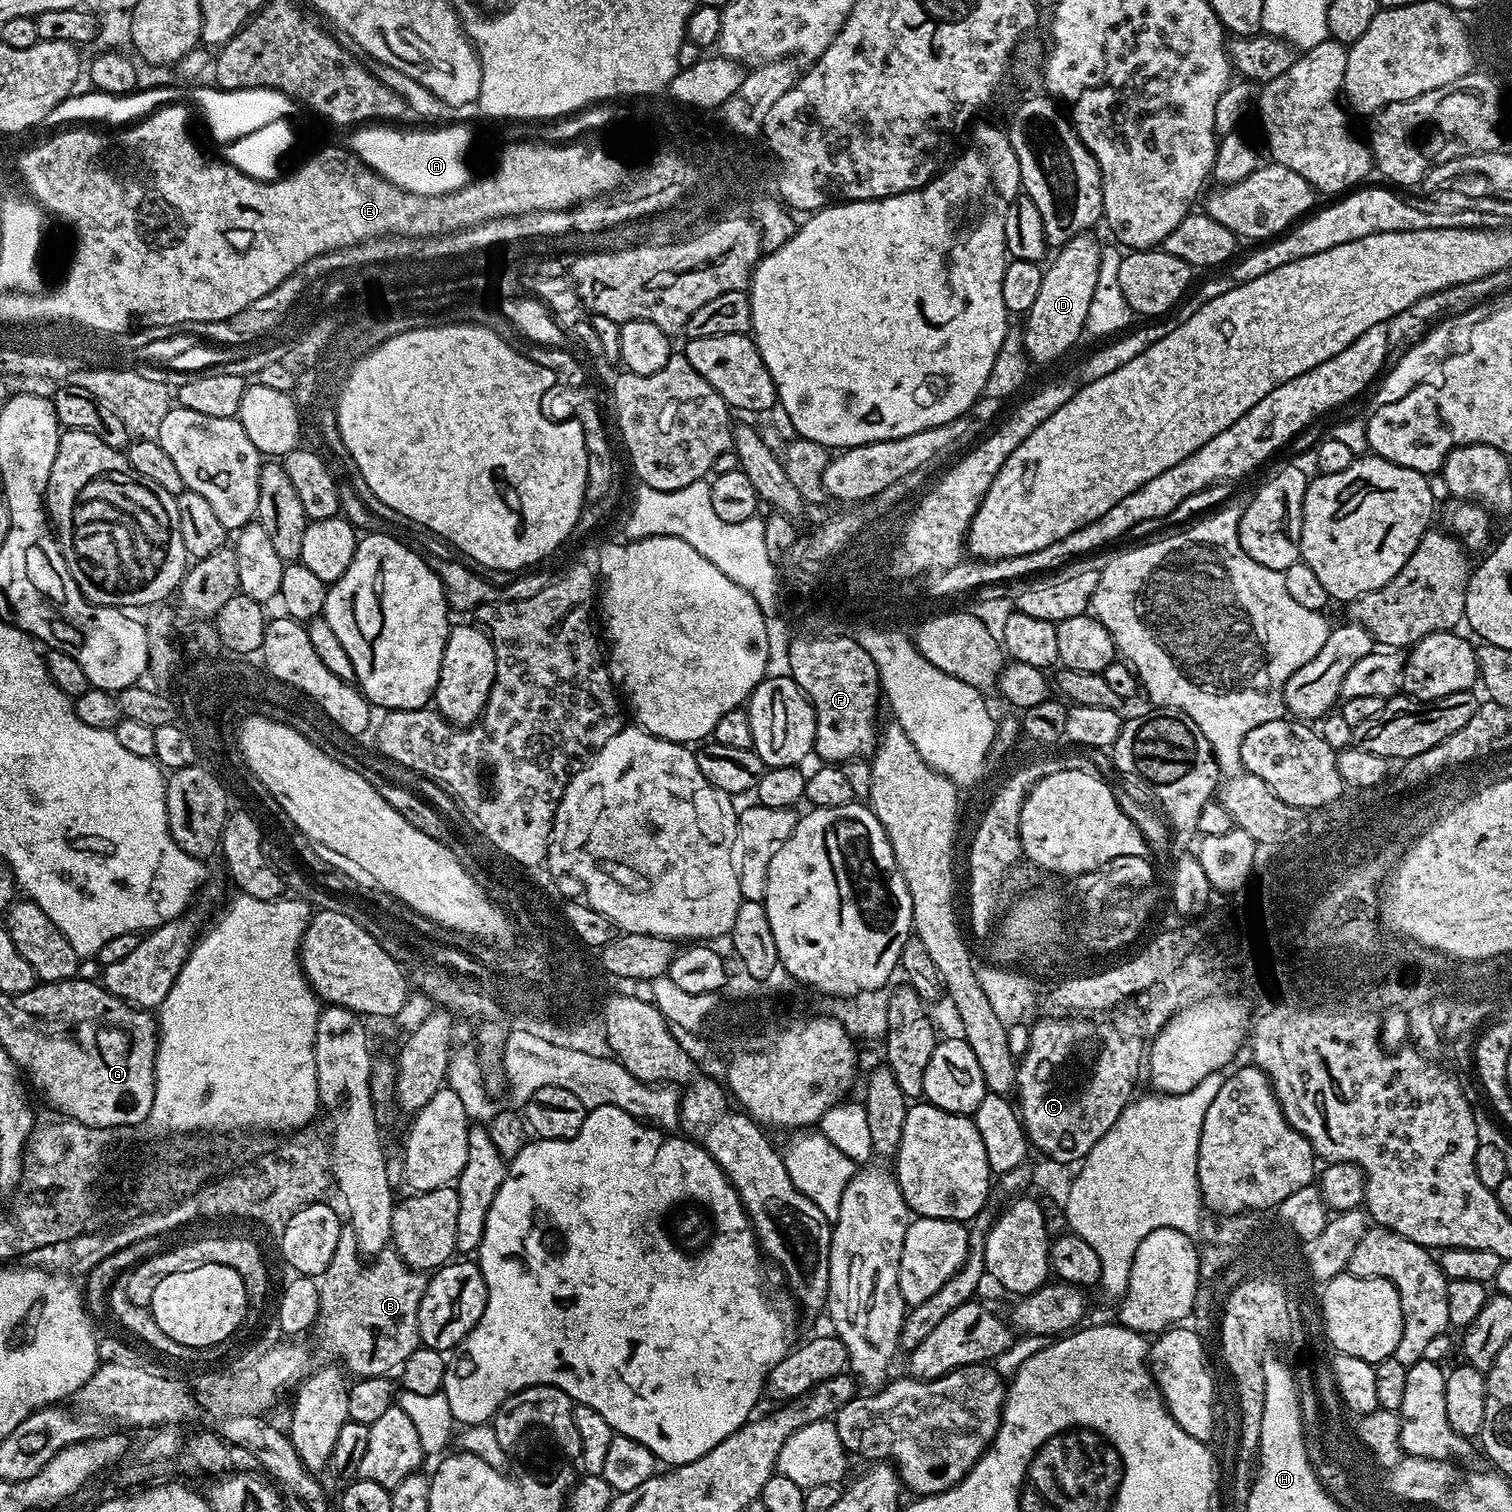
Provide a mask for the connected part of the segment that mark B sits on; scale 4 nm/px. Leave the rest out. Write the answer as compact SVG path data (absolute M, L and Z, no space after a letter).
M350 1226L341 1227L334 1258L330 1258L330 1266L326 1266L318 1280L320 1344L330 1355L344 1360L343 1367L349 1373L352 1371L353 1377L387 1377L421 1347L418 1306L428 1276L411 1268L391 1246L371 1257L365 1268L363 1262L354 1230Z

